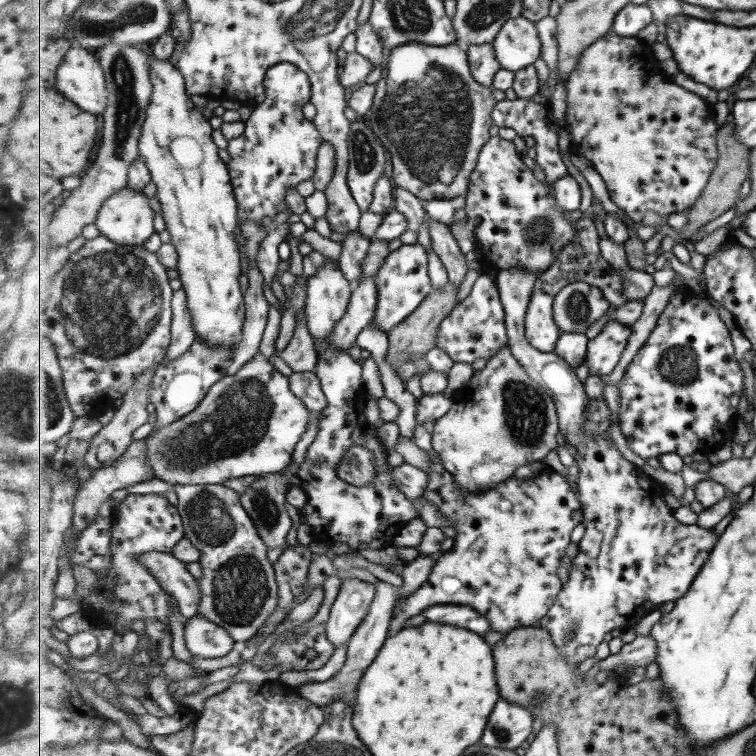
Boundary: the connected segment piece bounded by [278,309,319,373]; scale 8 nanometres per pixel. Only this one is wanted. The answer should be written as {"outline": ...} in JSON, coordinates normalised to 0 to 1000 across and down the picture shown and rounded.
{"outline":[[[402,409],[389,413],[392,429],[388,444],[368,468],[390,493],[417,491],[421,484],[422,466],[402,415]]]}

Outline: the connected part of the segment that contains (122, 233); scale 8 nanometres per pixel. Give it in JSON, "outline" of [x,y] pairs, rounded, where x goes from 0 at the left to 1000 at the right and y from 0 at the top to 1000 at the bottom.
{"outline":[[[171,247],[144,262],[134,274],[128,292],[124,295],[136,312],[159,324],[188,324],[205,308],[205,280],[189,254],[176,254]]]}

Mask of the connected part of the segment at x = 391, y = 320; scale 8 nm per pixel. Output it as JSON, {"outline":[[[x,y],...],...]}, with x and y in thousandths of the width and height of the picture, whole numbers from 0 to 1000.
{"outline":[[[557,323],[530,324],[526,329],[517,332],[504,357],[495,365],[501,382],[501,399],[499,399],[493,425],[503,431],[504,437],[515,442],[516,437],[534,426],[570,389],[573,378],[565,352],[567,352],[567,340]]]}

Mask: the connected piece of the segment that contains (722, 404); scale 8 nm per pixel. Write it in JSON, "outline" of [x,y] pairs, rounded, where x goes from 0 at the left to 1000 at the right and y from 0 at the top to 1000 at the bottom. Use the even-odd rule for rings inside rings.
{"outline":[[[915,386],[910,389],[896,388],[888,393],[888,398],[881,405],[877,415],[870,423],[870,430],[861,440],[858,450],[851,456],[848,463],[840,470],[835,481],[829,485],[824,499],[817,508],[820,533],[817,540],[817,563],[831,583],[833,595],[845,602],[852,608],[856,606],[869,606],[877,601],[897,601],[899,604],[913,604],[919,598],[938,601],[944,593],[967,578],[970,560],[980,532],[980,519],[983,519],[983,489],[972,474],[972,460],[970,460],[970,450],[967,450],[967,439],[962,434],[962,429],[954,423],[948,402],[943,399],[935,390],[919,390]]]}

